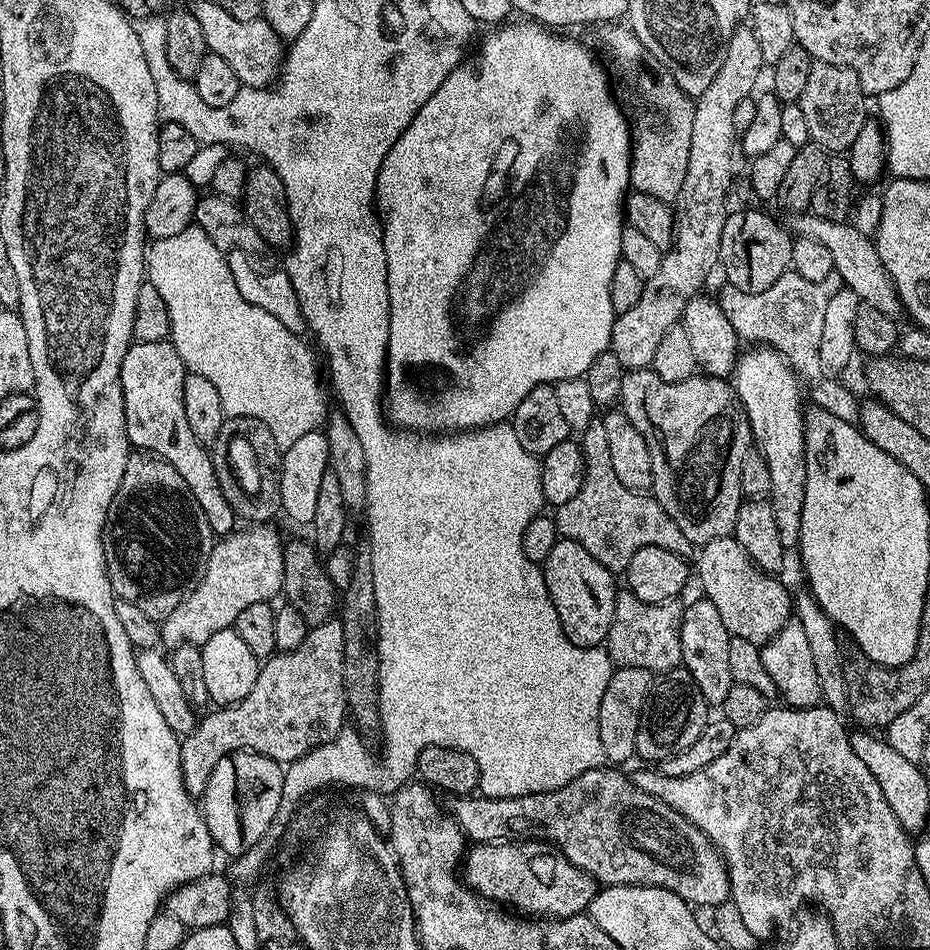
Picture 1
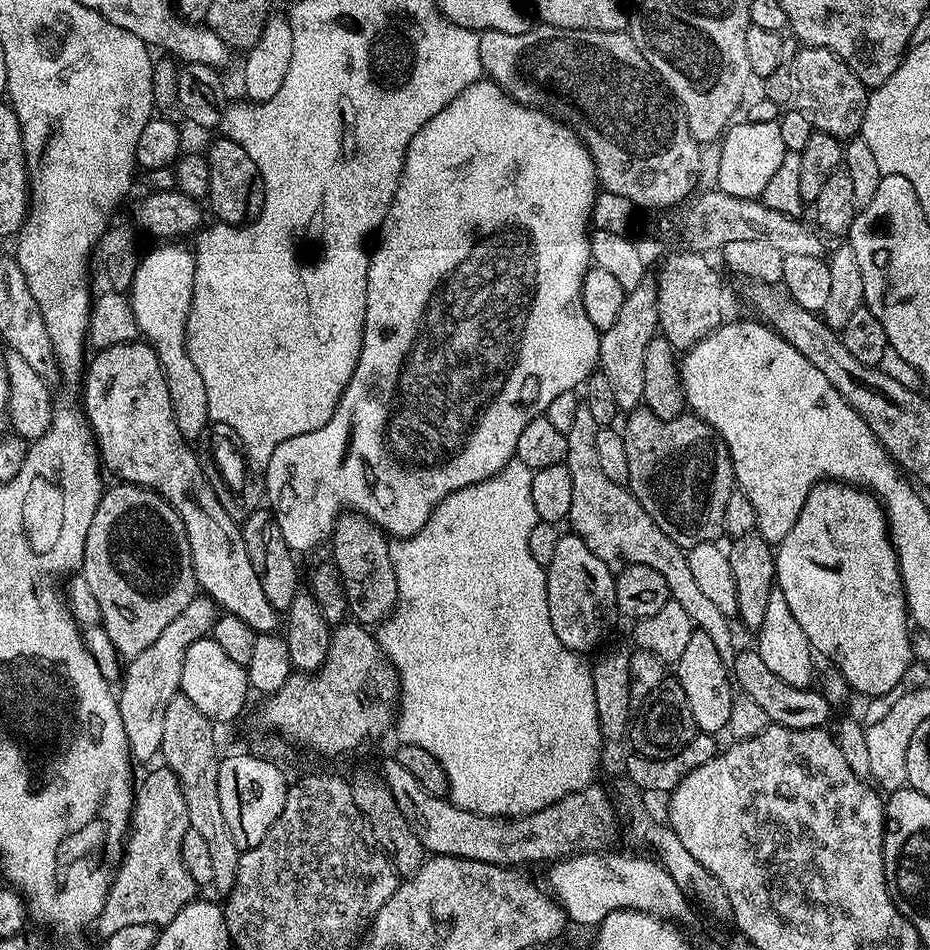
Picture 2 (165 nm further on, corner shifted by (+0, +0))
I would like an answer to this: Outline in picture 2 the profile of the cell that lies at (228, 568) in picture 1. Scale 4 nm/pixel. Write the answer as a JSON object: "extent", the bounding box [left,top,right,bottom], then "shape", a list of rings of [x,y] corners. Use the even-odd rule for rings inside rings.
{"extent":[118,594,218,761],"shape":[[[203,594],[196,595],[190,606],[186,606],[186,610],[182,610],[182,614],[178,614],[178,618],[174,618],[162,634],[158,634],[158,639],[151,646],[146,646],[142,654],[127,661],[128,674],[124,678],[124,689],[119,689],[118,699],[122,722],[126,726],[128,751],[137,761],[148,760],[160,752],[166,708],[180,692],[182,662],[186,652],[194,642],[205,639],[211,633],[217,615],[218,606],[213,600]]]}

